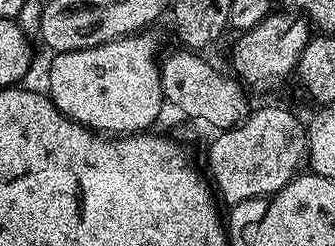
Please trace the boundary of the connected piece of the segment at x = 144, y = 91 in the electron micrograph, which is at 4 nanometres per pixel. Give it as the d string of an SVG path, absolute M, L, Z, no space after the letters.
M150 32L127 34L124 38L83 50L55 53L48 97L54 101L61 114L68 116L73 122L88 127L89 130L98 131L99 134L107 136L141 134L153 127L150 125L153 124L154 117L161 112L162 106L164 107L159 65L158 42Z

